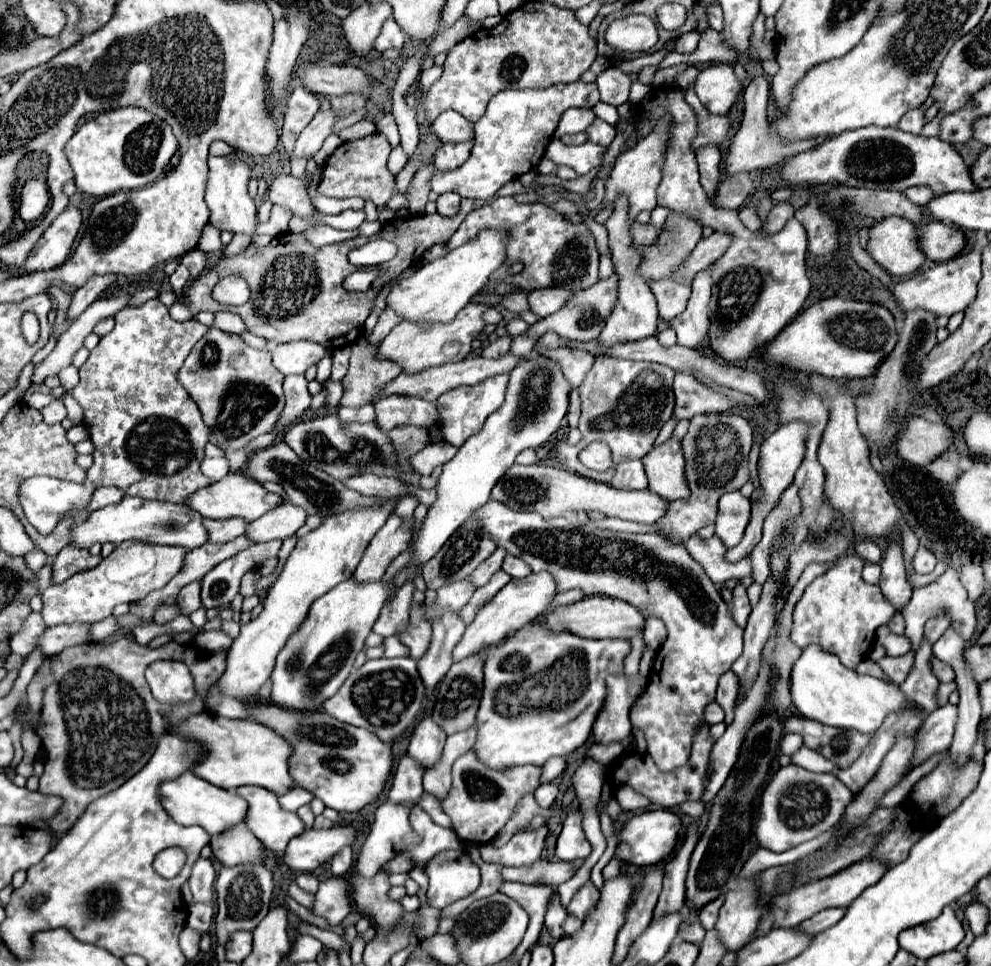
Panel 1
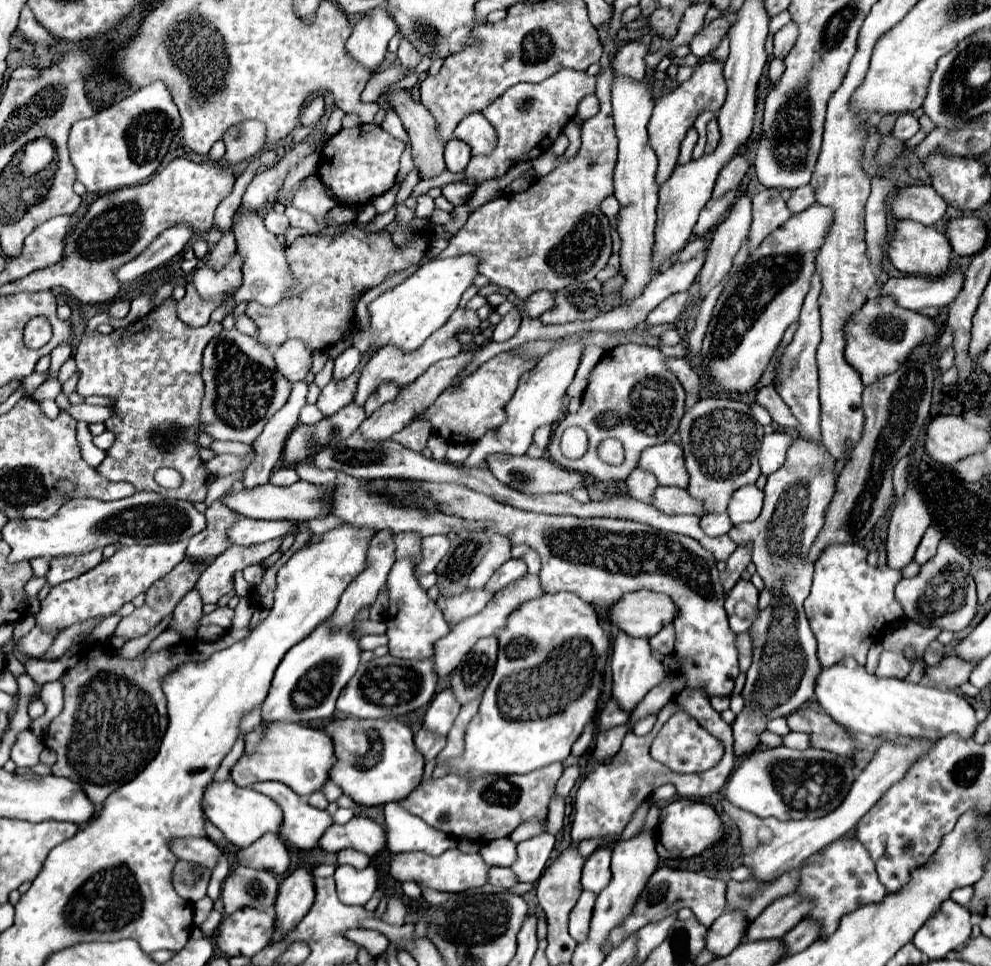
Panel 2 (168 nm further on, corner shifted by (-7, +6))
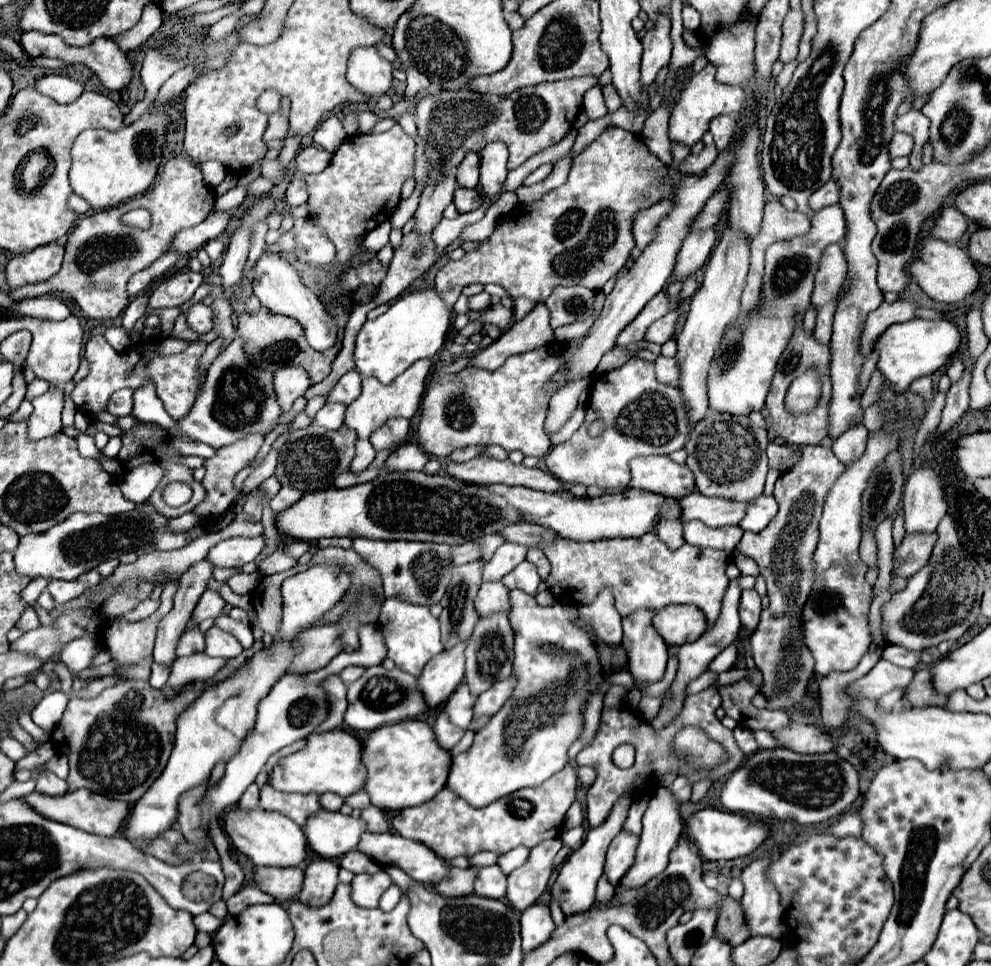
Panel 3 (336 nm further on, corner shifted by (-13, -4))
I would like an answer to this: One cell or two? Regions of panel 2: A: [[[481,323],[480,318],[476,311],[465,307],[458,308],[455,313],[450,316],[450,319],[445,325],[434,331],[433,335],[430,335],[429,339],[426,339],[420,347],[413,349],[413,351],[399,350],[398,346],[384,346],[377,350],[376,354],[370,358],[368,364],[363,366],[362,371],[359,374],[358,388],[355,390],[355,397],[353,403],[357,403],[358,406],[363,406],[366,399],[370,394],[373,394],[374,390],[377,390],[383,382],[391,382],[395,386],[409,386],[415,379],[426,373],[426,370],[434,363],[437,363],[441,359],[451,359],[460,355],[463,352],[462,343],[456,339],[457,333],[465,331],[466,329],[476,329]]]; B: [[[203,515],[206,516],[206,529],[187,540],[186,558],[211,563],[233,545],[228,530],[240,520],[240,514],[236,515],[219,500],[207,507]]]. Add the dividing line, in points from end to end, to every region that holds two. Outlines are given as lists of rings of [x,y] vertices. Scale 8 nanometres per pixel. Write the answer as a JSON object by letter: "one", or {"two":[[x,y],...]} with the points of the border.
{"A":"one","B":"one"}

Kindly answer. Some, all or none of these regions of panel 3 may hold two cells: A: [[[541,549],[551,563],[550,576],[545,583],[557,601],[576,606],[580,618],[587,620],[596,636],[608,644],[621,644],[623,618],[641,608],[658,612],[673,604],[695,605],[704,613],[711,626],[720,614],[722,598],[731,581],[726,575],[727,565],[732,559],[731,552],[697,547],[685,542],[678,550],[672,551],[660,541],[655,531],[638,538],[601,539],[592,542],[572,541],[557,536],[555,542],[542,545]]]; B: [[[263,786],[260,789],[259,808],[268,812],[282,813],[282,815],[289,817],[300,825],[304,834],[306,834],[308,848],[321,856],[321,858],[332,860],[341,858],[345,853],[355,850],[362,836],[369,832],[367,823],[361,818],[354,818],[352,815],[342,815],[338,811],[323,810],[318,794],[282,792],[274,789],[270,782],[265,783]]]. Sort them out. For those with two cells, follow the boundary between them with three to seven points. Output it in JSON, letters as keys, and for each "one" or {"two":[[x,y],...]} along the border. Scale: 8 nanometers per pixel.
{"A":{"two":[[574,605],[588,603],[606,586],[611,591],[615,609],[623,617]]},"B":{"two":[[323,810],[313,814],[307,820],[304,827]]}}

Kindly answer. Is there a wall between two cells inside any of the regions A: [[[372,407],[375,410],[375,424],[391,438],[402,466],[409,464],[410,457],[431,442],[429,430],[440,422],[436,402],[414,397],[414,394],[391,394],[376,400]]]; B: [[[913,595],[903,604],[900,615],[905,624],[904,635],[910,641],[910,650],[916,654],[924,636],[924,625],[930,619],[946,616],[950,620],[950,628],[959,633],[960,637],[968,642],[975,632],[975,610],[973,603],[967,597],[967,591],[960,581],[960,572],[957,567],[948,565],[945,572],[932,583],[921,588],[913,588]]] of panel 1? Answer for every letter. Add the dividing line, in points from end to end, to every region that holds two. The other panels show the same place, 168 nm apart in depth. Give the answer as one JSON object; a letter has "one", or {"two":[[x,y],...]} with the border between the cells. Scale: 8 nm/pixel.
{"A":{"two":[[428,430],[420,425],[406,425],[404,427],[395,427],[385,433]]},"B":"one"}

